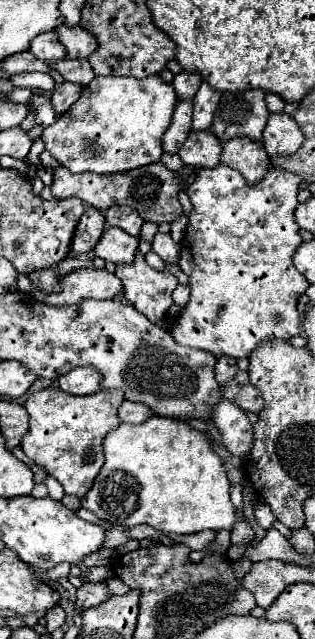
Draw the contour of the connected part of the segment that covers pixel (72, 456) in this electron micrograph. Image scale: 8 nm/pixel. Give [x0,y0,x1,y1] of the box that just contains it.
[22,388,124,498]

